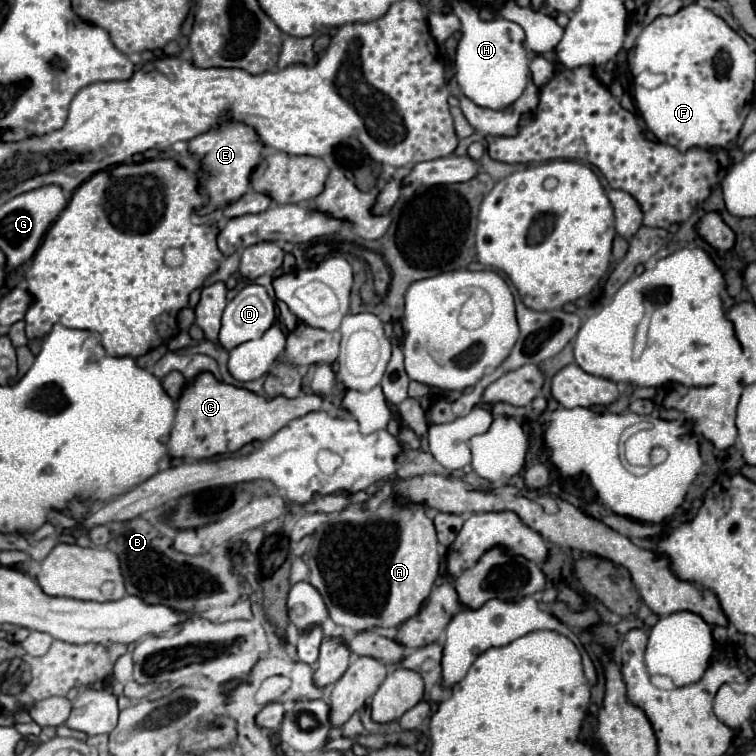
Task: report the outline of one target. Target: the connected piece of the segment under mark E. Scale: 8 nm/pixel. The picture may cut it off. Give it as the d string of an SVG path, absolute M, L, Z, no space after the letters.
M226 115L218 121L216 129L210 129L188 141L190 153L196 153L202 159L202 173L206 177L206 185L202 185L202 193L208 197L208 203L198 211L200 215L208 215L218 207L226 207L228 203L240 199L250 185L250 173L256 169L256 163L262 159L264 145L260 143L256 129L238 121L228 119Z

